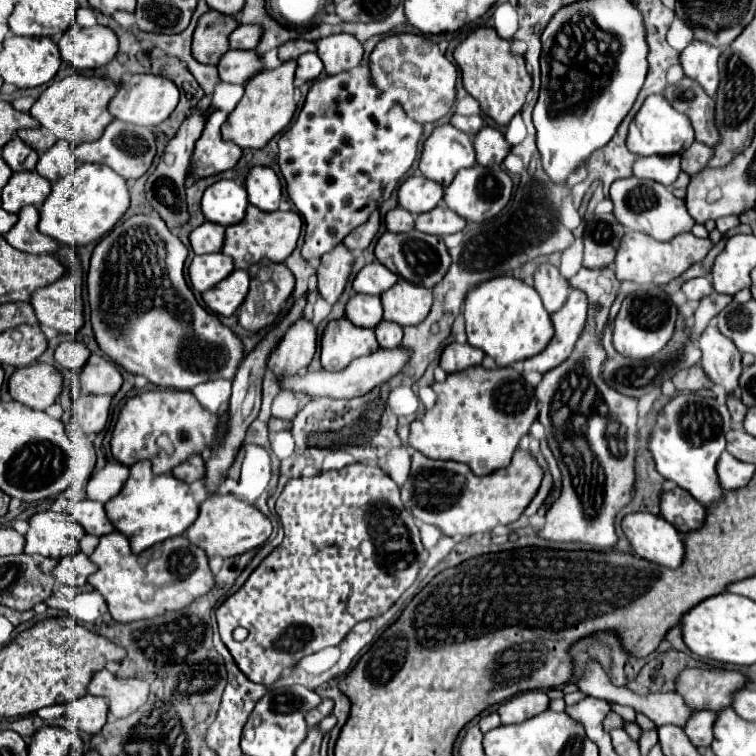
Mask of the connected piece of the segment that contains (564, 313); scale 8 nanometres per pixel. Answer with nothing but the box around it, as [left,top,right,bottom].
[525,288,587,374]

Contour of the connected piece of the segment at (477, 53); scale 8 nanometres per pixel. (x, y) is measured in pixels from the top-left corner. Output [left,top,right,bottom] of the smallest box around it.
[453,28,531,126]

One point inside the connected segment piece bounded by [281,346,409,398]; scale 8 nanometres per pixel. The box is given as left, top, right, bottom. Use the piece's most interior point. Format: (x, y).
(363, 374)

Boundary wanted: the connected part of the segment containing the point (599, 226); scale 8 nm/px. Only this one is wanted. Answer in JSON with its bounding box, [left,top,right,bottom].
[583,214,625,268]

